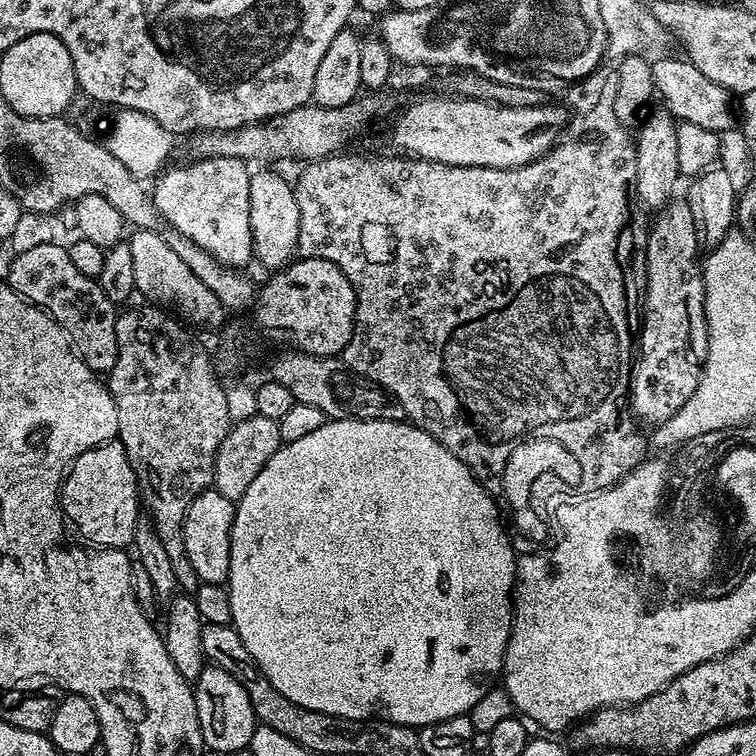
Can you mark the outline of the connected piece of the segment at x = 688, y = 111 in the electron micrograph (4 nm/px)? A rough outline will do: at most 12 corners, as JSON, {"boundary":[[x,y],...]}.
{"boundary":[[691,60],[652,64],[677,121],[725,134],[733,97]]}

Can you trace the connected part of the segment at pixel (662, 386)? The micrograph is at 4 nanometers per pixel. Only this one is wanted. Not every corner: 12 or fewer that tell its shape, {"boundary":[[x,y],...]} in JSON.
{"boundary":[[684,198],[642,249],[632,412],[665,424],[708,357],[704,273]]}

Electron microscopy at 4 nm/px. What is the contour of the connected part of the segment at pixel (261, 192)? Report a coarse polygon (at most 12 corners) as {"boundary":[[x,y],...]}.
{"boundary":[[250,175],[252,250],[268,270],[293,259],[295,187]]}

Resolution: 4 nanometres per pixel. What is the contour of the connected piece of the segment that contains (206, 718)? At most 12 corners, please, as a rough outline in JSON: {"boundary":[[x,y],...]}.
{"boundary":[[240,676],[194,682],[204,748],[240,752],[258,727]]}

